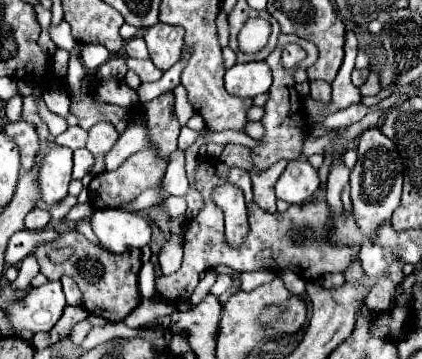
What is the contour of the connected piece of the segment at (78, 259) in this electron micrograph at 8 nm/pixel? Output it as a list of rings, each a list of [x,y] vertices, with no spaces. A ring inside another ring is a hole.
[[[76,230],[66,232],[60,236],[60,240],[50,242],[50,244],[42,244],[36,248],[34,252],[40,260],[40,272],[48,278],[48,280],[60,280],[62,276],[70,276],[74,278],[74,282],[78,284],[78,288],[84,294],[84,308],[94,314],[94,316],[102,316],[108,322],[120,322],[124,320],[142,300],[140,292],[138,292],[138,272],[142,268],[142,260],[136,258],[136,280],[134,280],[134,260],[130,256],[130,252],[126,254],[110,254],[108,250],[88,242],[82,234],[78,234]],[[56,248],[72,248],[72,256],[66,262],[54,264],[48,258],[50,250]]]

